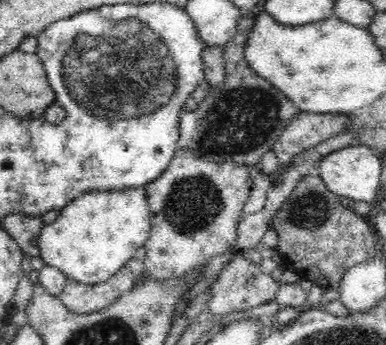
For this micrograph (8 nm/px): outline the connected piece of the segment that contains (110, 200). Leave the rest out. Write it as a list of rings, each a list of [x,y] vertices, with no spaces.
[[[128,187],[115,191],[89,190],[67,202],[66,206],[61,208],[57,219],[43,226],[37,238],[39,256],[45,265],[58,268],[68,279],[86,285],[102,284],[113,278],[118,270],[134,258],[135,252],[145,246],[151,231],[151,220],[145,189],[142,187]]]

